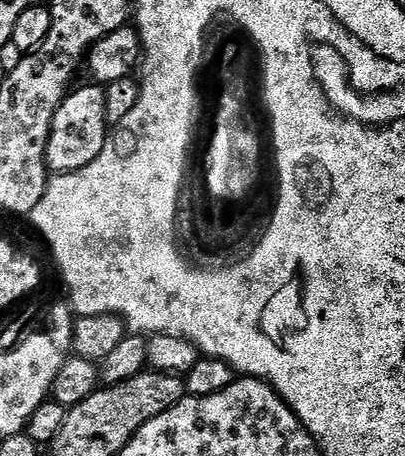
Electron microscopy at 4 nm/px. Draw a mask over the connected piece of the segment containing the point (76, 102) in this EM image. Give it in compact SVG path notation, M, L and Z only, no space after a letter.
M94 83L86 84L67 94L53 119L47 144L47 167L52 174L76 173L93 163L107 142L109 126L105 115L105 88Z

